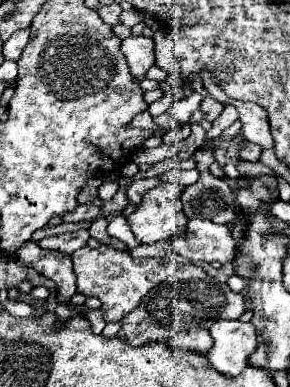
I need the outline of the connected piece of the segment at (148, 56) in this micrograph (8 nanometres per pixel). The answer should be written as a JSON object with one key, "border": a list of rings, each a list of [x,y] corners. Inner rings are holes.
{"border":[[[130,35],[122,41],[122,53],[126,55],[130,73],[134,77],[146,75],[146,71],[154,65],[154,41],[150,37]]]}

